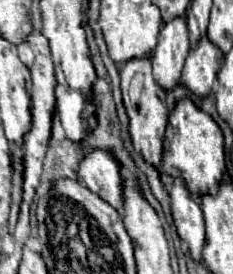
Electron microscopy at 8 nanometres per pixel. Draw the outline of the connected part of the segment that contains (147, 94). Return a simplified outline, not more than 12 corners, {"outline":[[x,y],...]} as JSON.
{"outline":[[150,58],[120,66],[134,148],[160,168],[168,122]]}

